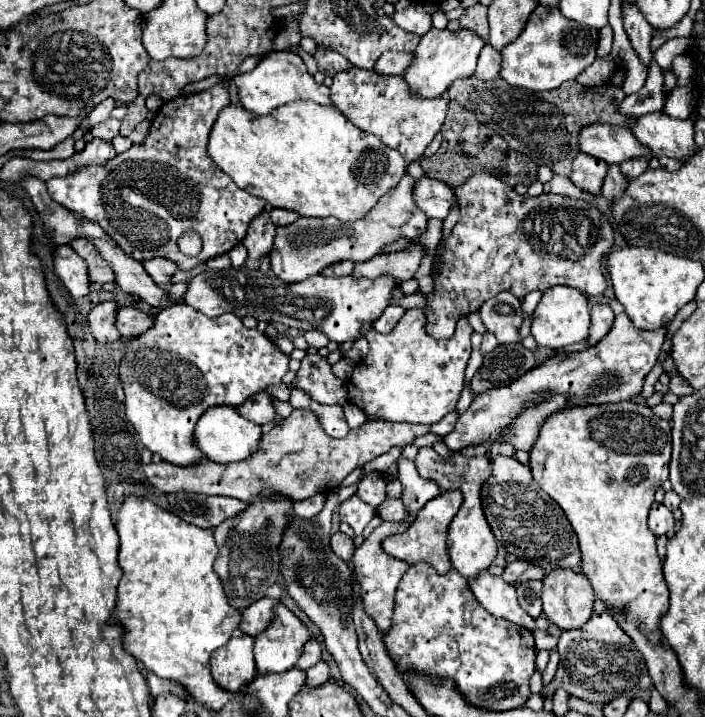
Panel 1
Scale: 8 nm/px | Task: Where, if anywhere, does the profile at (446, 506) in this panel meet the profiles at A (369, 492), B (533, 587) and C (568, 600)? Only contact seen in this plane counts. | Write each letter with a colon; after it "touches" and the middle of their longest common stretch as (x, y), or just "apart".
A: apart
B: apart
C: apart

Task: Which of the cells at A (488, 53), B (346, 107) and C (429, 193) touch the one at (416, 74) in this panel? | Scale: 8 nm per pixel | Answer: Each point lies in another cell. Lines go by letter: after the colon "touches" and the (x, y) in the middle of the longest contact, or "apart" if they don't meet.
A: touches (477, 59)
B: touches (419, 97)
C: apart

